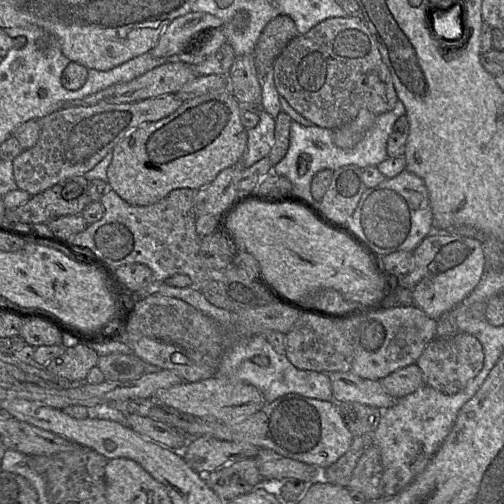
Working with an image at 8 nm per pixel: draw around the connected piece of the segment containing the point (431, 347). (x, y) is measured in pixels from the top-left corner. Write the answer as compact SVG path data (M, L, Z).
M458 333L449 338L434 338L424 349L416 364L419 366L425 385L445 394L455 394L468 384L482 369L484 350L473 335Z

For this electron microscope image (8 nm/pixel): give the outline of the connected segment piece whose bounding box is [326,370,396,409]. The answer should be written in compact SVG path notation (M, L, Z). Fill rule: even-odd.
M352 370L326 374L330 377L332 395L336 403L352 401L386 409L396 401L394 397L385 392L378 380L361 378Z

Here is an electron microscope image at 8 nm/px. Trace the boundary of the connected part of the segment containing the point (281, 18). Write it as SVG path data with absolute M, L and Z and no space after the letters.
M279 15L265 26L252 54L260 81L273 69L276 58L289 42L298 35L295 22L288 15Z

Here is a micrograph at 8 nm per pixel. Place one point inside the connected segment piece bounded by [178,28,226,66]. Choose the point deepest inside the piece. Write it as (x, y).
(205, 44)

